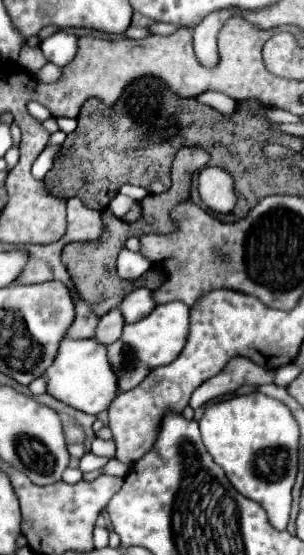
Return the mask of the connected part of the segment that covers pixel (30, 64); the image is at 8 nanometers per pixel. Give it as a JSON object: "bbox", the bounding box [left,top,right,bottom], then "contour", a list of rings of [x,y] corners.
{"bbox":[17,44,47,74],"contour":[[[25,44],[20,51],[17,63],[23,70],[35,74],[47,64],[47,60],[39,46],[31,47]]]}

